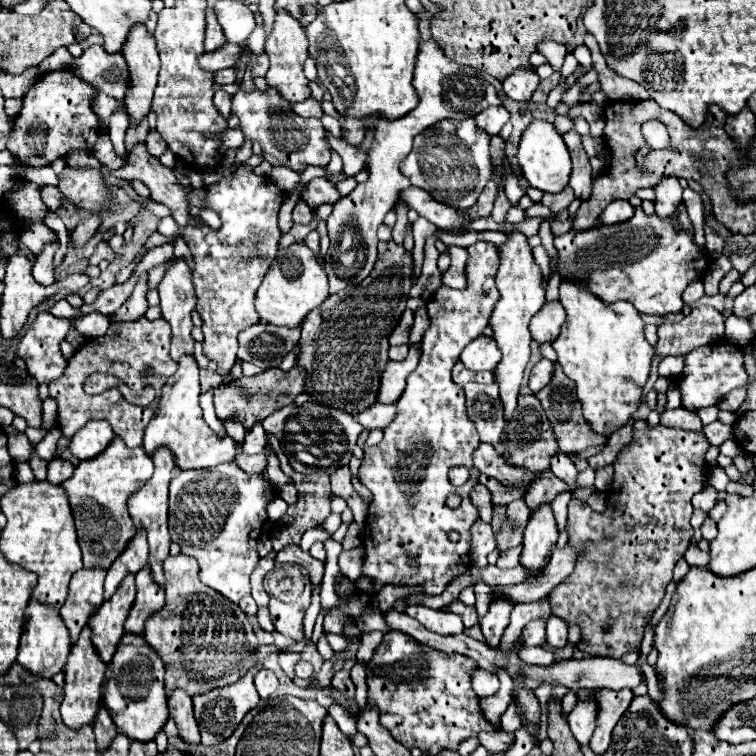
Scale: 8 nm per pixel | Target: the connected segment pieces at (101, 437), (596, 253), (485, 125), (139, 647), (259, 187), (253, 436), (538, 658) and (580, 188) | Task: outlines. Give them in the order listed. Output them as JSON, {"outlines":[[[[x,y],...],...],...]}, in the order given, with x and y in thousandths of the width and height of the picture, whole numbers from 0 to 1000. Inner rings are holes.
{"outlines":[[[[122,556],[95,579],[93,595],[106,608],[119,608],[138,598],[140,590],[151,582],[151,577],[153,574],[146,561],[140,561],[140,556]]],[[[899,272],[894,291],[902,304],[892,304],[886,291],[854,286],[841,275],[839,286],[820,296],[791,299],[775,307],[751,307],[733,315],[738,331],[735,352],[728,344],[728,365],[735,360],[743,370],[778,373],[780,386],[802,402],[828,397],[847,415],[878,418],[902,410],[905,381],[937,354],[937,333],[915,320],[915,294],[907,275]],[[929,347],[929,352],[923,352]]],[[[648,140],[648,143],[638,146],[635,151],[630,151],[627,156],[630,156],[632,169],[638,169],[643,177],[653,180],[675,159],[675,151],[672,151],[672,146],[667,140]]],[[[167,836],[156,852],[156,860],[143,881],[138,899],[138,934],[143,937],[153,966],[172,979],[193,981],[222,955],[222,934],[217,915],[217,878],[212,868],[190,849],[188,839]]],[[[317,220],[307,235],[296,235],[288,243],[275,246],[272,275],[283,278],[294,288],[291,304],[280,304],[278,299],[235,302],[225,286],[220,286],[209,294],[206,307],[212,307],[214,312],[241,312],[254,331],[254,339],[259,347],[259,354],[254,362],[257,386],[259,386],[259,410],[265,413],[265,418],[270,423],[267,439],[272,444],[267,458],[270,458],[270,468],[278,476],[288,479],[288,492],[294,492],[294,495],[299,495],[312,479],[312,463],[315,463],[312,444],[315,444],[315,439],[344,426],[341,413],[336,410],[336,396],[341,380],[352,365],[365,333],[368,333],[368,320],[373,312],[373,307],[368,302],[368,278],[370,278],[373,267],[376,267],[376,257],[365,243],[360,243],[354,235],[339,233],[336,228]]],[[[339,558],[336,565],[324,577],[324,598],[331,602],[341,601],[348,587],[354,586],[353,574],[347,558]]],[[[712,854],[712,857],[688,857],[685,860],[685,868],[693,876],[698,876],[698,878],[717,878],[717,881],[722,881],[722,878],[733,876],[730,860],[720,857],[720,854]]],[[[754,172],[743,177],[746,190],[751,193],[754,209],[757,209],[757,230],[754,230],[754,249],[759,251],[759,259],[770,267],[780,265],[780,251],[783,251],[783,225],[778,206],[770,196],[767,177],[762,172]]]]}

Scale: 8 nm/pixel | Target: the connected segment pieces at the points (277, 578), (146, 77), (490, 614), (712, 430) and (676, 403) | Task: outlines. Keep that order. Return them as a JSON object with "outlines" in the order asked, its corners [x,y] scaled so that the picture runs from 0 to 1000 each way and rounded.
{"outlines":[[[[368,746],[360,757],[352,759],[349,765],[349,778],[354,783],[354,788],[360,791],[354,799],[354,810],[357,817],[365,828],[365,833],[392,849],[397,849],[402,844],[399,839],[399,817],[405,804],[410,802],[410,788],[413,788],[413,778],[410,778],[410,765],[405,751],[392,749],[392,746]]],[[[190,32],[175,37],[161,71],[172,90],[172,122],[167,122],[164,140],[169,146],[169,153],[183,164],[198,148],[212,93],[204,48],[193,42]]],[[[651,794],[648,796],[648,804],[643,810],[643,815],[635,820],[635,831],[640,836],[640,844],[643,844],[643,852],[656,857],[661,854],[661,844],[675,823],[675,810],[680,804],[680,796],[677,794]]],[[[947,556],[937,563],[931,563],[931,574],[942,590],[952,590],[958,582],[968,579],[968,563],[960,563],[952,556]]],[[[885,512],[882,521],[882,532],[880,534],[880,542],[890,542],[901,537],[901,525],[898,512]]]]}

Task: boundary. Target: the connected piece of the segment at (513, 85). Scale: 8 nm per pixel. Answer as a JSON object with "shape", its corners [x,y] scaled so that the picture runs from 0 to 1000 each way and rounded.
{"shape":[[[688,90],[675,103],[669,103],[664,111],[667,111],[669,127],[675,127],[677,132],[683,132],[683,135],[701,135],[706,119],[714,111],[714,103],[712,103],[709,95]]]}

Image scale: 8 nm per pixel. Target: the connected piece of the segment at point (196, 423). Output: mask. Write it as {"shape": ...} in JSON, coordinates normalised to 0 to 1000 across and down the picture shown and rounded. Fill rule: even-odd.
{"shape":[[[241,471],[235,479],[235,489],[222,500],[214,513],[214,524],[209,532],[209,542],[190,571],[188,590],[193,601],[201,603],[206,593],[222,593],[230,603],[230,611],[238,622],[257,622],[257,619],[283,619],[296,611],[310,611],[312,606],[312,587],[304,577],[294,582],[275,566],[267,553],[267,540],[262,537],[265,524],[265,505],[262,505],[262,481],[254,471]]]}

